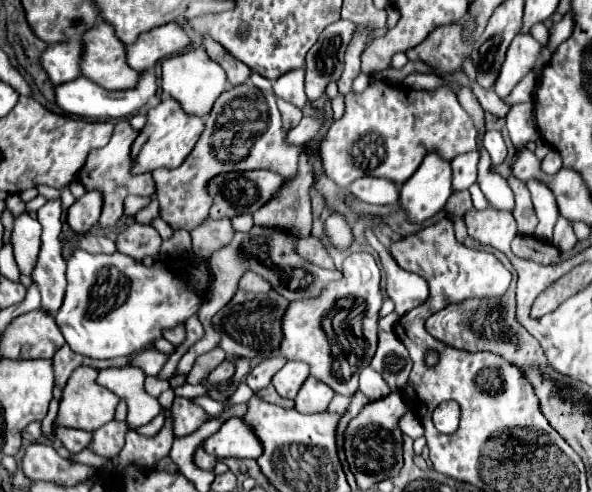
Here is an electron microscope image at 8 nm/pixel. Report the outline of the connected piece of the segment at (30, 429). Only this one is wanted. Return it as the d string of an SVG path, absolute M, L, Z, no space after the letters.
M31 423L31 425L27 425L27 429L23 431L23 439L29 441L29 443L39 441L41 437L43 437L43 433L41 433L41 423Z

